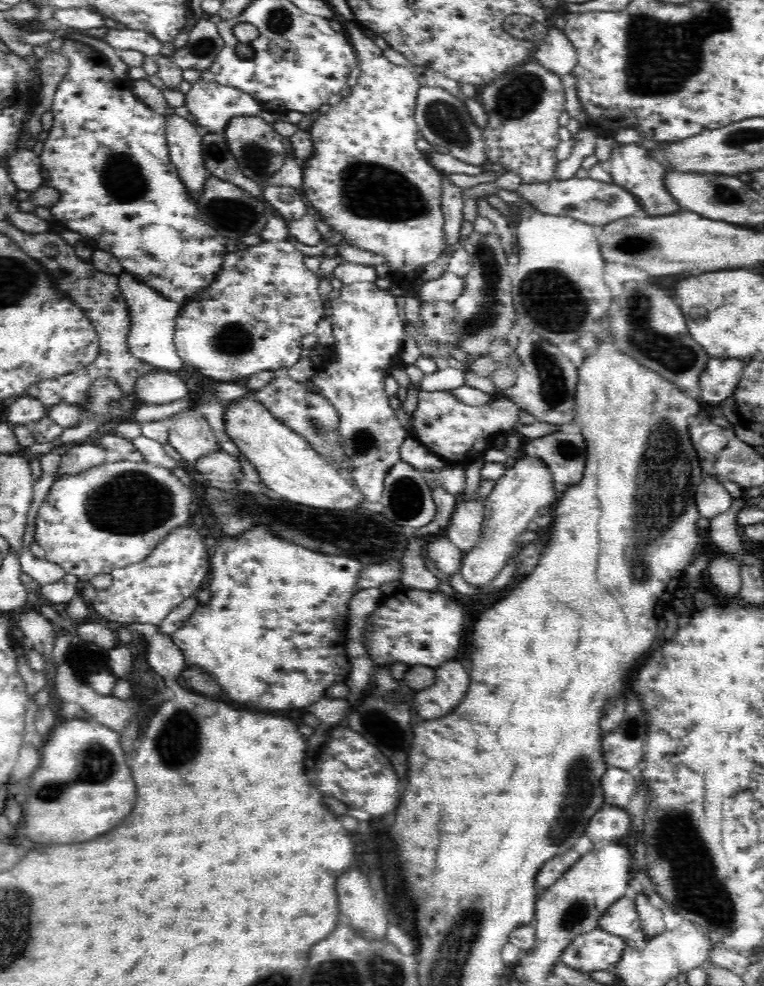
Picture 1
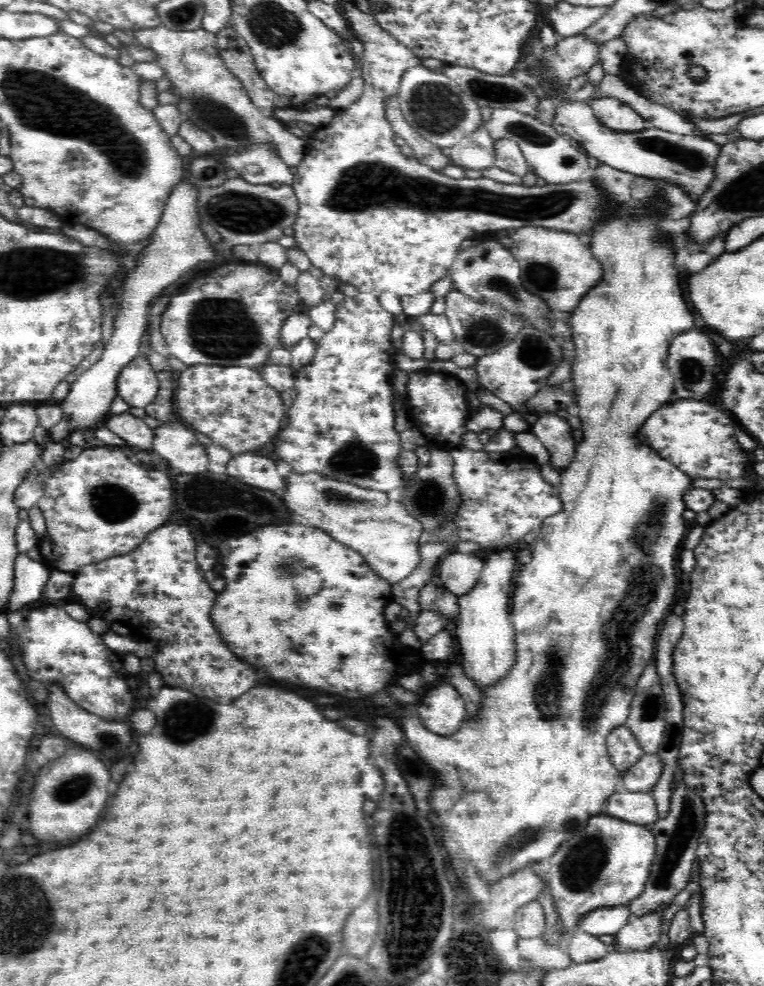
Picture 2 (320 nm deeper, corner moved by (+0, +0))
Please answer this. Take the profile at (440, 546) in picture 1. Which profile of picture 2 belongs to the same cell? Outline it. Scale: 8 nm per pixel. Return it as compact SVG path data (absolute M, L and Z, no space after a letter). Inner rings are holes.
M449 552L438 561L436 574L442 581L442 589L447 589L450 593L460 596L471 592L471 589L474 588L476 581L479 580L480 572L482 572L481 569L482 557L478 553Z

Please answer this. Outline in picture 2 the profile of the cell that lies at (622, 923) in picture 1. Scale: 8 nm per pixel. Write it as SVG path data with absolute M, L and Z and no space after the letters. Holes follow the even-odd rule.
M626 904L597 908L586 914L578 923L579 932L596 936L601 934L615 935L622 926L627 924L630 917L631 910Z

